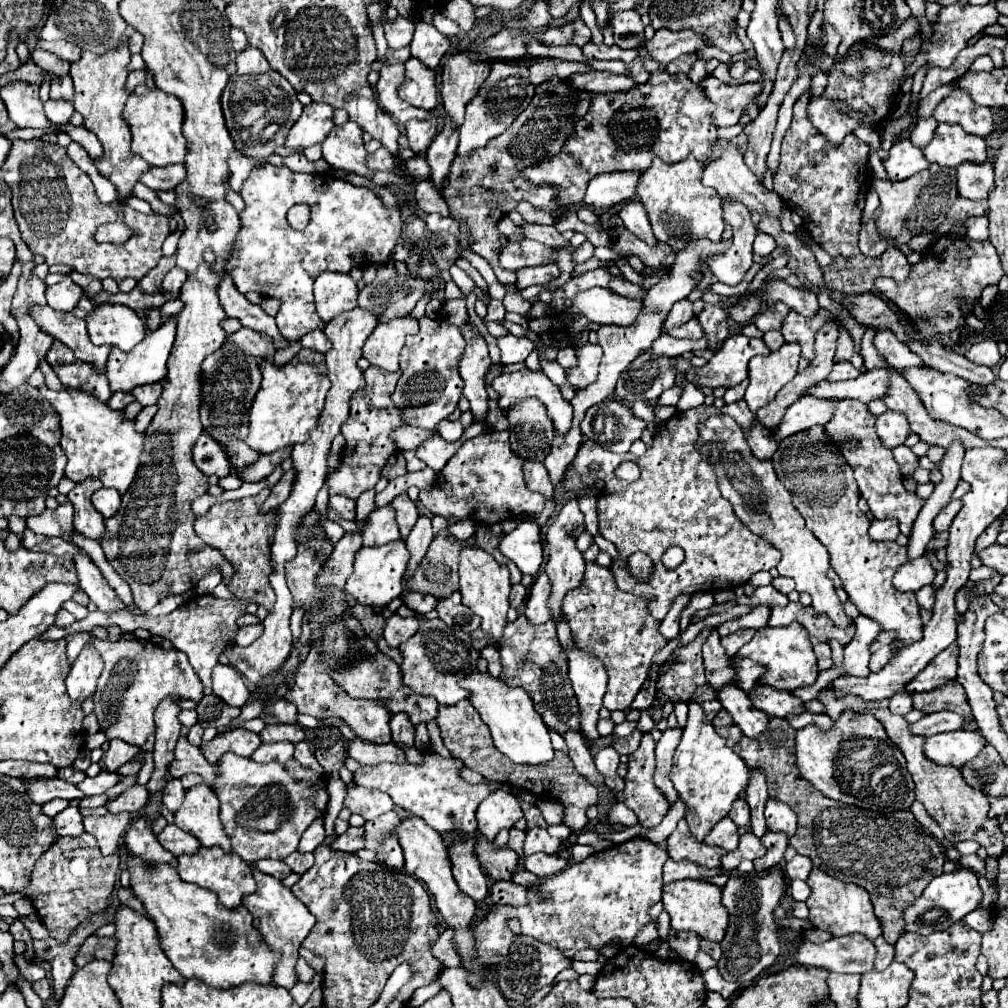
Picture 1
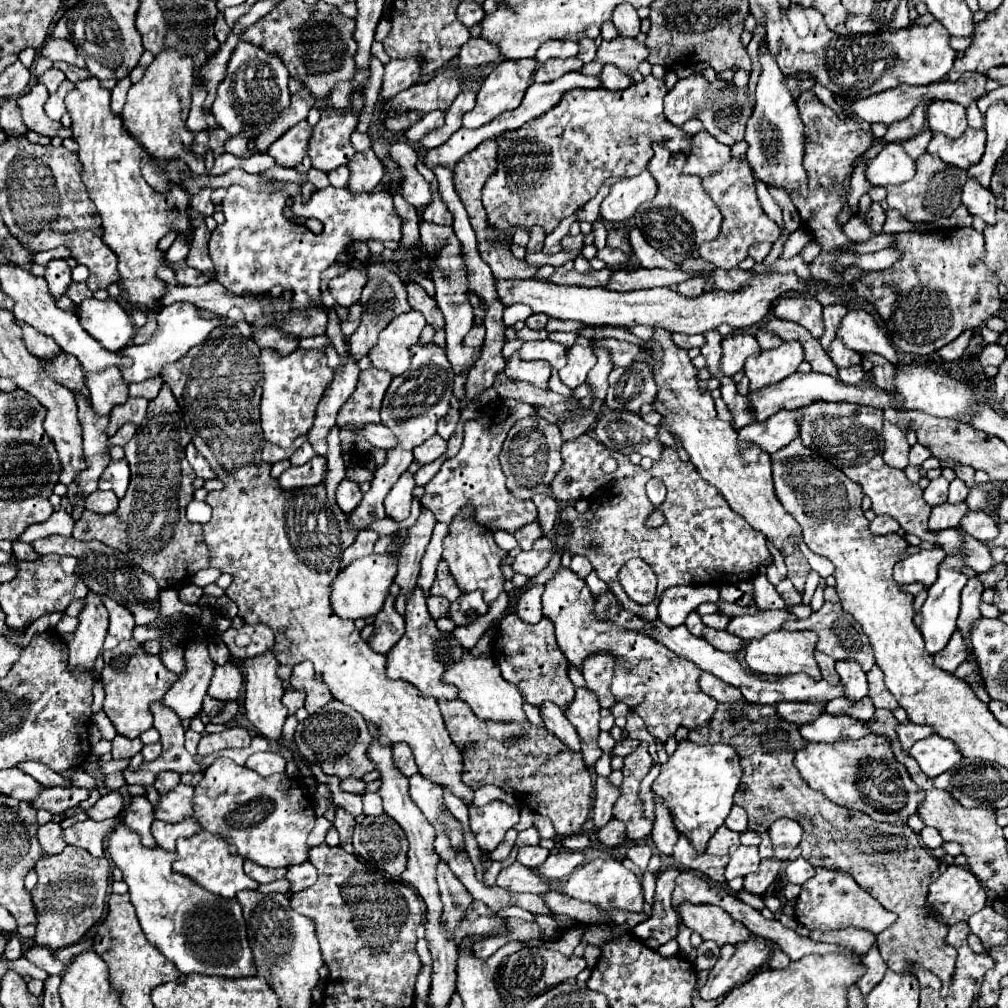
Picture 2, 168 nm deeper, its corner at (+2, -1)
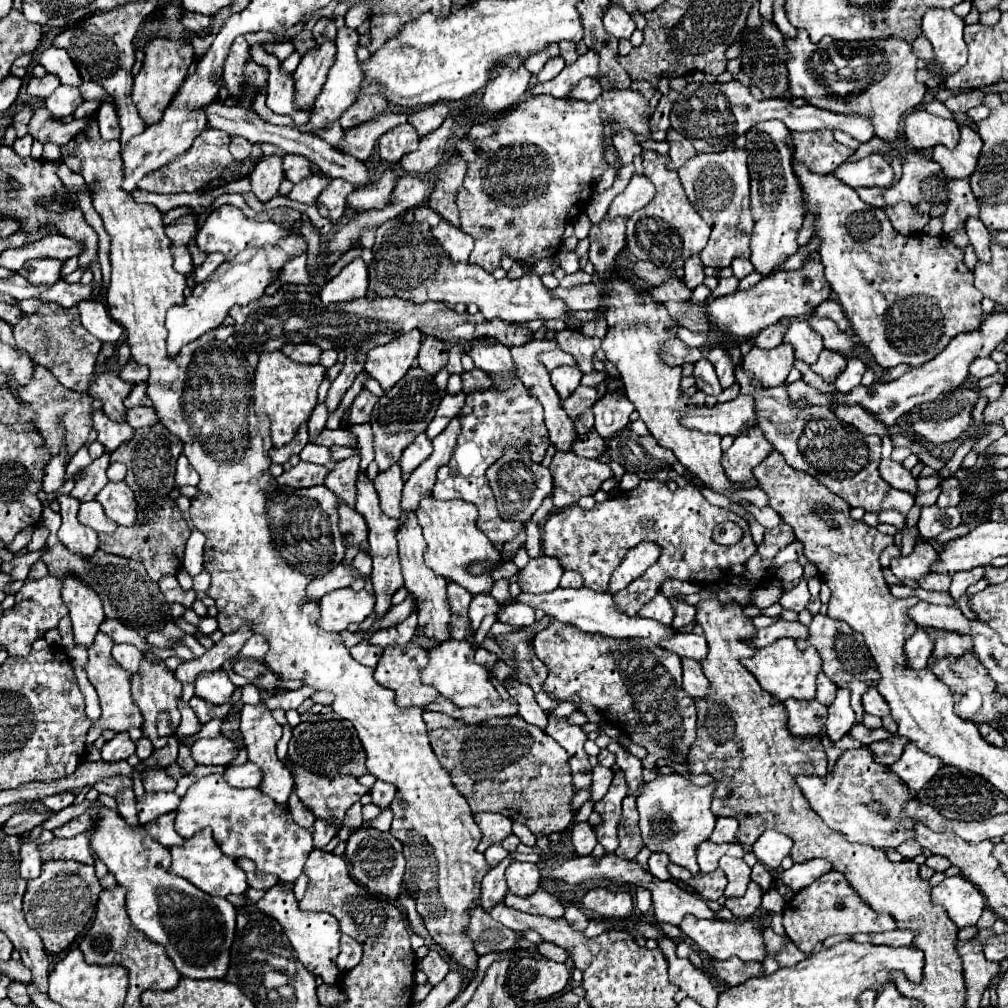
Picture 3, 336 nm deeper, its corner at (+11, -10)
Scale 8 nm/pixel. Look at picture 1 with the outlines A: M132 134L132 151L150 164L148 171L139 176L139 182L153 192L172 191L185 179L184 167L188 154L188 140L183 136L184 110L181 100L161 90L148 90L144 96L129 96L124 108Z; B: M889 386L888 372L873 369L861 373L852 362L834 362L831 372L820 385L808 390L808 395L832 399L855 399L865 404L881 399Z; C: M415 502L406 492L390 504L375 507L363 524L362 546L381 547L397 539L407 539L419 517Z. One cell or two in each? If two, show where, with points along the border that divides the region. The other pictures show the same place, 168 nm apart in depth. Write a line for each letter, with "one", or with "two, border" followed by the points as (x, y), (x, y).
A: two, border (183, 164), (173, 163), (171, 165), (150, 166)
B: two, border (861, 373), (854, 378), (836, 380), (834, 382), (825, 380)
C: two, border (389, 504), (395, 509), (395, 520), (400, 537)

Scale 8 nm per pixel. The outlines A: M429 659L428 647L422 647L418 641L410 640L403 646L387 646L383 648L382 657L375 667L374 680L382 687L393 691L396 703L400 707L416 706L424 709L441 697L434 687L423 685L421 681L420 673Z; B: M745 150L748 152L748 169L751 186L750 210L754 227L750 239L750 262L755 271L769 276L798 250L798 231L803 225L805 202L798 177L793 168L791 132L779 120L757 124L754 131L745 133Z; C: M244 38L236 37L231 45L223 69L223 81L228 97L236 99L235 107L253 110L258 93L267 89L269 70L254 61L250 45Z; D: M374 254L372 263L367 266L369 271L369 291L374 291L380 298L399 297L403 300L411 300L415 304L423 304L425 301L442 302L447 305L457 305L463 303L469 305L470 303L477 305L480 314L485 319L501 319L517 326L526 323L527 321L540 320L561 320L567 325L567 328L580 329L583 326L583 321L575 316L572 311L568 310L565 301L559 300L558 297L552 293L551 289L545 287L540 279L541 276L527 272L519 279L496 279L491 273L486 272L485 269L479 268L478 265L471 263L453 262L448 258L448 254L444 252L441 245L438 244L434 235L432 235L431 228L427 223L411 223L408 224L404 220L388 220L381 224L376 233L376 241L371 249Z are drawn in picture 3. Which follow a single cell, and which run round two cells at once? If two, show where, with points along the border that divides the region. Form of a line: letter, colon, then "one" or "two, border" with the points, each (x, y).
A: one
B: one
C: one
D: one

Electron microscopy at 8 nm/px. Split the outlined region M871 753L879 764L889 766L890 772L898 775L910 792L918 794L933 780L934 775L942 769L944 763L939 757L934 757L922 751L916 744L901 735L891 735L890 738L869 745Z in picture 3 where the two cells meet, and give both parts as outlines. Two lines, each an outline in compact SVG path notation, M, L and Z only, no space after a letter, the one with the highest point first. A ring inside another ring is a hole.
M894 734L886 740L870 744L869 748L871 753L874 753L875 760L879 761L879 764L890 766L899 761L899 757L902 756L904 746L907 743L910 743L907 737Z
M907 743L904 746L899 761L890 765L890 772L898 775L910 792L918 794L933 780L934 775L942 769L944 763L939 757L934 757L922 751L916 744Z

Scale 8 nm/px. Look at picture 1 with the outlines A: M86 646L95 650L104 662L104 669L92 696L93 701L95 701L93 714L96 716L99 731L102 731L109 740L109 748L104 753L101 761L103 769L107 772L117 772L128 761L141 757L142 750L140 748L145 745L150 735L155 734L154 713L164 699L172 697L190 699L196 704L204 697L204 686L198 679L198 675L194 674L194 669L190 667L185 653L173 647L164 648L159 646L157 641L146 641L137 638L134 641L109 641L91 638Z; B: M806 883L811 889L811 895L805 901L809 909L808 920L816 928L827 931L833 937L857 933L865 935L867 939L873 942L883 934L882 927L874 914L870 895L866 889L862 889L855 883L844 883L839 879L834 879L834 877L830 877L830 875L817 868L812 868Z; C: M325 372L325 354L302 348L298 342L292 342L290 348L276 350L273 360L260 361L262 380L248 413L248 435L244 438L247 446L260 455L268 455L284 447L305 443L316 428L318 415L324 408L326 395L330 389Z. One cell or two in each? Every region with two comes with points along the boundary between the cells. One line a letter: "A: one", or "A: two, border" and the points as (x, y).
A: two, border (109, 740), (111, 738), (120, 738), (139, 748)
B: one
C: two, border (301, 347), (280, 367), (277, 367), (272, 362), (273, 360)

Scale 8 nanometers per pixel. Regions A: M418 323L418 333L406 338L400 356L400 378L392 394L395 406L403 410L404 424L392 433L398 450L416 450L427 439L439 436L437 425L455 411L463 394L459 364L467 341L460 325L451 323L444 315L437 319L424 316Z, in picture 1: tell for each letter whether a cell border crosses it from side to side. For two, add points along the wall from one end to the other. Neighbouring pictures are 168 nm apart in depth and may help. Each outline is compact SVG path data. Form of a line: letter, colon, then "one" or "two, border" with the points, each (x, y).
A: two, border (404, 424), (412, 424), (430, 429), (436, 428)

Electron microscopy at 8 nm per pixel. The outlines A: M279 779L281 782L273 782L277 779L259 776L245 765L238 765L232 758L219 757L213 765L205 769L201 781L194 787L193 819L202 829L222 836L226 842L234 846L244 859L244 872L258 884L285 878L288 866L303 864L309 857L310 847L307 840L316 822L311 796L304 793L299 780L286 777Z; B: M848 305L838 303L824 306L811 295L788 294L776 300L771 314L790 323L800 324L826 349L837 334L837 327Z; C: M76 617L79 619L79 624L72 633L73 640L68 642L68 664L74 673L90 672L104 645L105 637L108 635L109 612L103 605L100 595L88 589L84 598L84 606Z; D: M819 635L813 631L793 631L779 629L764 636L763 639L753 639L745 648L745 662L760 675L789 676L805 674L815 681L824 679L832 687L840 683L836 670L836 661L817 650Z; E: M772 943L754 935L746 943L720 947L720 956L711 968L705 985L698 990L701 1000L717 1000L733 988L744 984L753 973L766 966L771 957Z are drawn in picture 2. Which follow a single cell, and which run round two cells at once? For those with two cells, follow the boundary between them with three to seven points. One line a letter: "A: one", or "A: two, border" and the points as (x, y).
A: two, border (244, 859), (250, 859), (265, 867), (283, 866), (286, 868)
B: two, border (824, 307), (821, 311), (824, 329), (819, 340)
C: one
D: two, border (817, 650), (813, 655), (822, 678)
E: one

